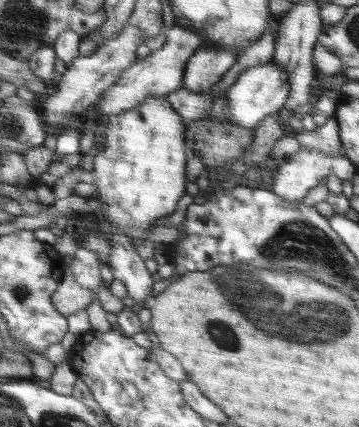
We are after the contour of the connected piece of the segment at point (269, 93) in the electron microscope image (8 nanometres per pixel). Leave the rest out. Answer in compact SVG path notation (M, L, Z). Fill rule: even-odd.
M270 61L261 66L251 66L228 88L226 122L254 129L267 115L278 112L287 100L289 91L288 72L284 66L278 66Z

